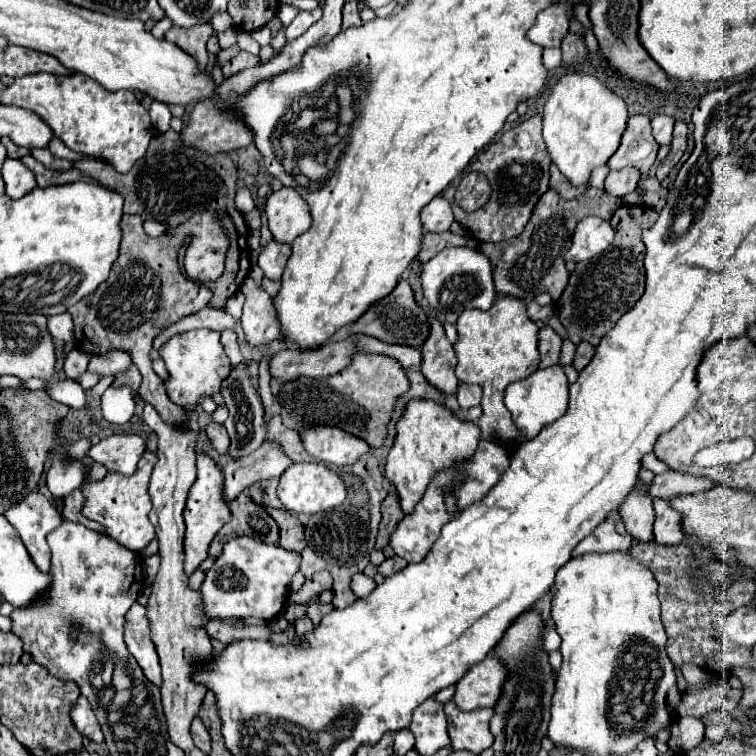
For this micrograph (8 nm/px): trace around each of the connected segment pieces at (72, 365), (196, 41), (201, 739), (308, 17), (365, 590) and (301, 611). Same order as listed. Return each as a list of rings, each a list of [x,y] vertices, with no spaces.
[[[71,348],[69,354],[67,354],[67,360],[65,360],[65,366],[63,366],[65,368],[65,376],[67,378],[77,378],[77,376],[85,374],[89,358],[91,358],[91,354],[85,354],[83,350]]]
[[[201,24],[201,26],[193,26],[193,30],[183,30],[181,26],[173,26],[167,34],[165,40],[175,42],[177,46],[181,46],[187,54],[191,54],[199,66],[207,66],[209,56],[205,50],[205,42],[211,38],[213,28],[209,24]]]
[[[201,718],[193,720],[193,724],[191,724],[191,736],[193,736],[193,742],[195,742],[195,746],[199,750],[203,750],[207,754],[211,752],[211,736],[209,736],[205,724],[201,722]]]
[[[317,6],[311,12],[299,12],[297,18],[291,22],[291,26],[285,28],[285,36],[287,40],[295,40],[299,38],[303,32],[307,32],[311,28],[311,24],[315,24],[321,18],[321,6]]]
[[[355,574],[351,578],[351,590],[357,598],[365,598],[367,594],[371,594],[371,590],[375,588],[375,580],[367,578],[365,574]]]
[[[289,602],[284,609],[283,616],[291,622],[295,622],[299,618],[302,618],[306,615],[307,604],[297,605]]]

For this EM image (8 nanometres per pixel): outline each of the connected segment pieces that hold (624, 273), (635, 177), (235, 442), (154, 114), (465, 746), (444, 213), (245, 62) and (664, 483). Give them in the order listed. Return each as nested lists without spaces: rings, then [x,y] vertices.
[[[621,206],[613,218],[611,226],[615,228],[615,240],[605,254],[591,258],[589,262],[577,264],[577,268],[569,276],[569,284],[557,302],[561,324],[569,332],[569,340],[573,344],[589,342],[597,346],[601,338],[617,324],[617,320],[629,312],[635,302],[645,292],[645,244],[641,240],[643,228],[651,228],[657,222],[659,214],[647,206]]]
[[[623,168],[623,170],[611,170],[609,176],[605,178],[605,192],[611,196],[623,198],[629,192],[637,190],[641,174],[635,168]]]
[[[239,366],[235,370],[231,370],[229,378],[223,382],[221,388],[221,396],[225,398],[225,404],[229,408],[229,418],[225,422],[225,428],[229,432],[231,438],[231,446],[229,446],[229,454],[233,458],[241,458],[251,454],[253,450],[257,450],[267,434],[267,426],[263,424],[263,404],[259,400],[259,394],[251,388],[251,380],[247,376],[245,366]]]
[[[153,100],[151,108],[149,108],[149,114],[151,114],[151,122],[155,126],[157,132],[167,132],[169,130],[169,120],[171,120],[171,112],[169,112],[169,106]]]
[[[453,702],[445,704],[445,714],[449,720],[449,738],[451,750],[469,750],[473,754],[481,754],[493,742],[493,734],[489,732],[489,720],[493,716],[491,708],[477,708],[471,712],[459,710]]]
[[[441,194],[435,196],[423,210],[421,210],[421,220],[425,230],[429,232],[447,232],[449,226],[453,224],[453,210],[447,198]]]
[[[241,50],[237,56],[233,56],[229,62],[223,64],[223,76],[229,78],[229,76],[233,76],[233,74],[245,70],[245,68],[257,66],[257,64],[259,64],[259,56],[253,56],[253,54],[249,54],[249,52]]]
[[[667,470],[663,474],[657,474],[655,480],[651,482],[651,498],[661,498],[663,494],[687,494],[687,492],[699,492],[699,490],[709,490],[715,484],[707,478],[697,478],[697,476],[687,476],[681,472]]]

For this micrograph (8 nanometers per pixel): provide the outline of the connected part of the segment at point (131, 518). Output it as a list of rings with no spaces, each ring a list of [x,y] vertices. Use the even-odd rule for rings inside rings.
[[[143,452],[133,476],[109,472],[101,482],[85,482],[85,486],[81,486],[85,498],[81,512],[89,520],[99,522],[111,540],[119,542],[121,546],[133,552],[141,552],[155,538],[155,530],[147,518],[151,512],[151,498],[147,494],[147,488],[149,488],[149,478],[155,462],[157,456],[153,452]]]

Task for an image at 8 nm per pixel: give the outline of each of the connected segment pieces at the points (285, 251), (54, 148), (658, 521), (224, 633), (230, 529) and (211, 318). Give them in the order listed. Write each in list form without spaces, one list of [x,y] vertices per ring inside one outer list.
[[[271,240],[261,252],[259,252],[259,266],[265,272],[267,278],[271,280],[281,280],[283,268],[289,260],[289,252],[291,246],[289,244],[281,244],[277,240]]]
[[[53,138],[53,140],[49,142],[47,148],[51,150],[53,156],[57,156],[57,158],[65,158],[65,160],[71,160],[71,162],[85,158],[85,156],[81,156],[81,154],[75,154],[73,150],[69,150],[69,148],[59,140],[59,138]]]
[[[665,500],[653,502],[655,522],[653,522],[653,542],[661,546],[677,546],[685,538],[681,534],[681,516],[671,510]]]
[[[209,620],[205,624],[207,634],[211,640],[219,640],[225,644],[231,644],[233,640],[243,640],[243,638],[259,638],[259,640],[269,640],[271,638],[271,626],[261,624],[261,626],[245,626],[239,620]]]
[[[239,494],[231,504],[231,522],[217,534],[215,540],[229,540],[235,536],[251,536],[267,544],[279,542],[279,530],[277,522],[261,508],[257,506],[247,494]]]
[[[205,308],[205,310],[199,310],[197,314],[189,314],[185,316],[183,320],[175,322],[173,326],[165,328],[155,340],[153,340],[153,348],[159,350],[163,346],[163,342],[167,342],[171,336],[175,334],[181,334],[181,332],[187,332],[187,330],[195,330],[195,328],[209,328],[209,330],[225,330],[225,328],[231,328],[237,332],[239,338],[243,338],[243,332],[241,332],[241,322],[235,322],[227,312],[223,310],[213,310],[213,308]]]

